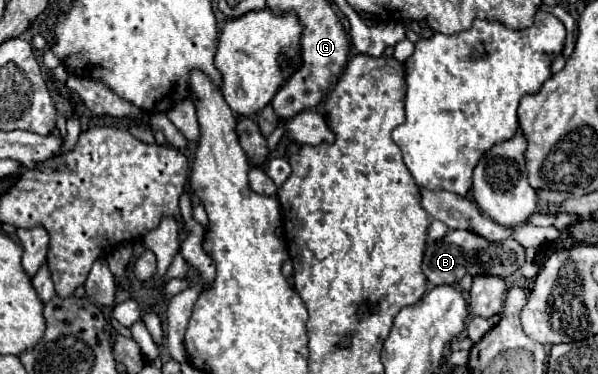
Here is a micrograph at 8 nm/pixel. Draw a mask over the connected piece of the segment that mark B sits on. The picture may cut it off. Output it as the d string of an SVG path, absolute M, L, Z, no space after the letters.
M449 231L443 239L435 243L427 243L427 249L423 255L423 273L433 285L443 285L443 283L453 285L461 281L461 277L467 273L497 275L507 279L523 263L525 263L525 247L513 239L505 239L501 243L489 243L471 231L453 231L453 239L451 239L451 231Z

